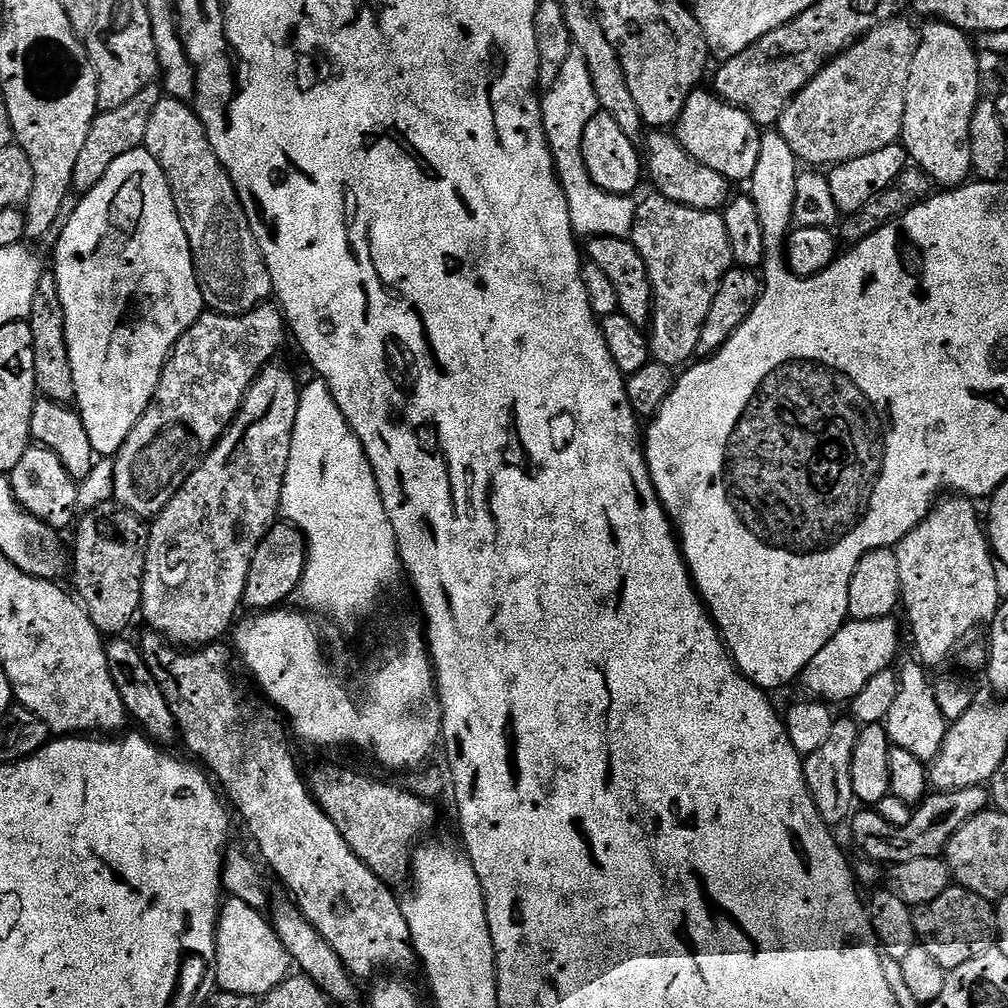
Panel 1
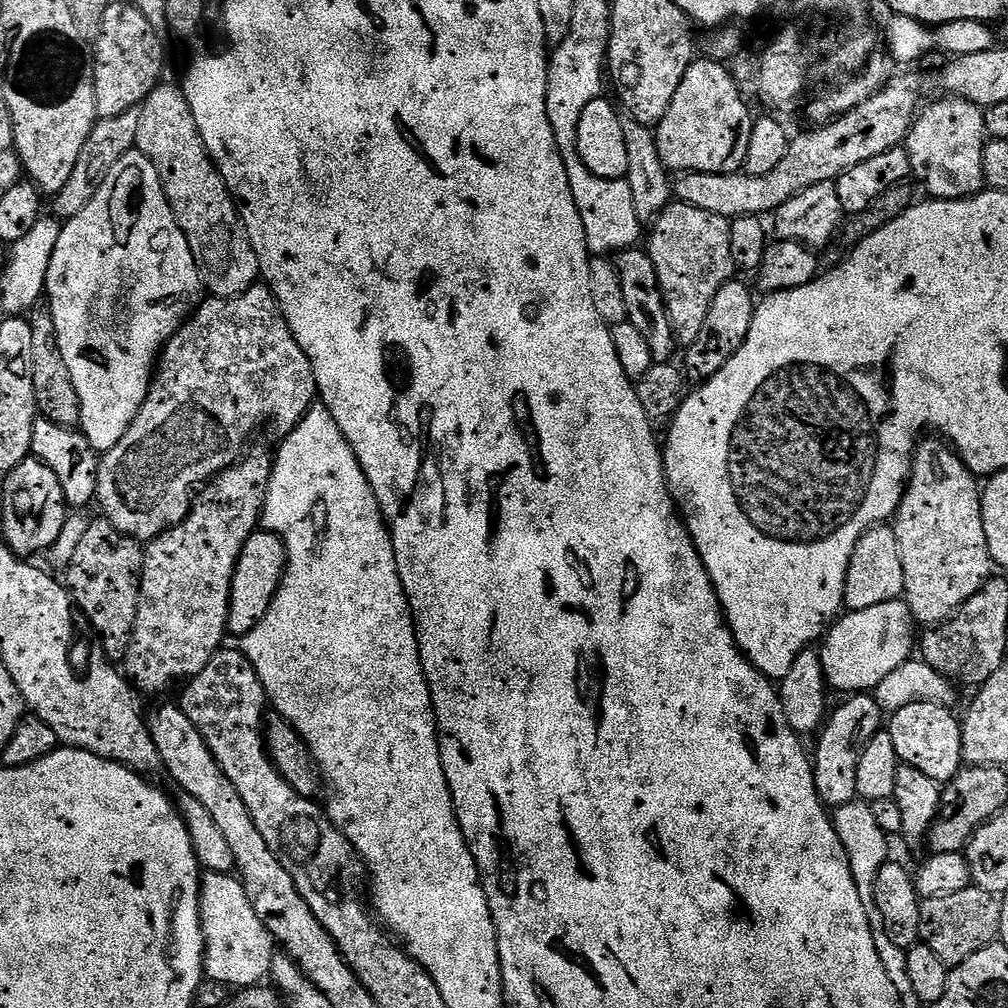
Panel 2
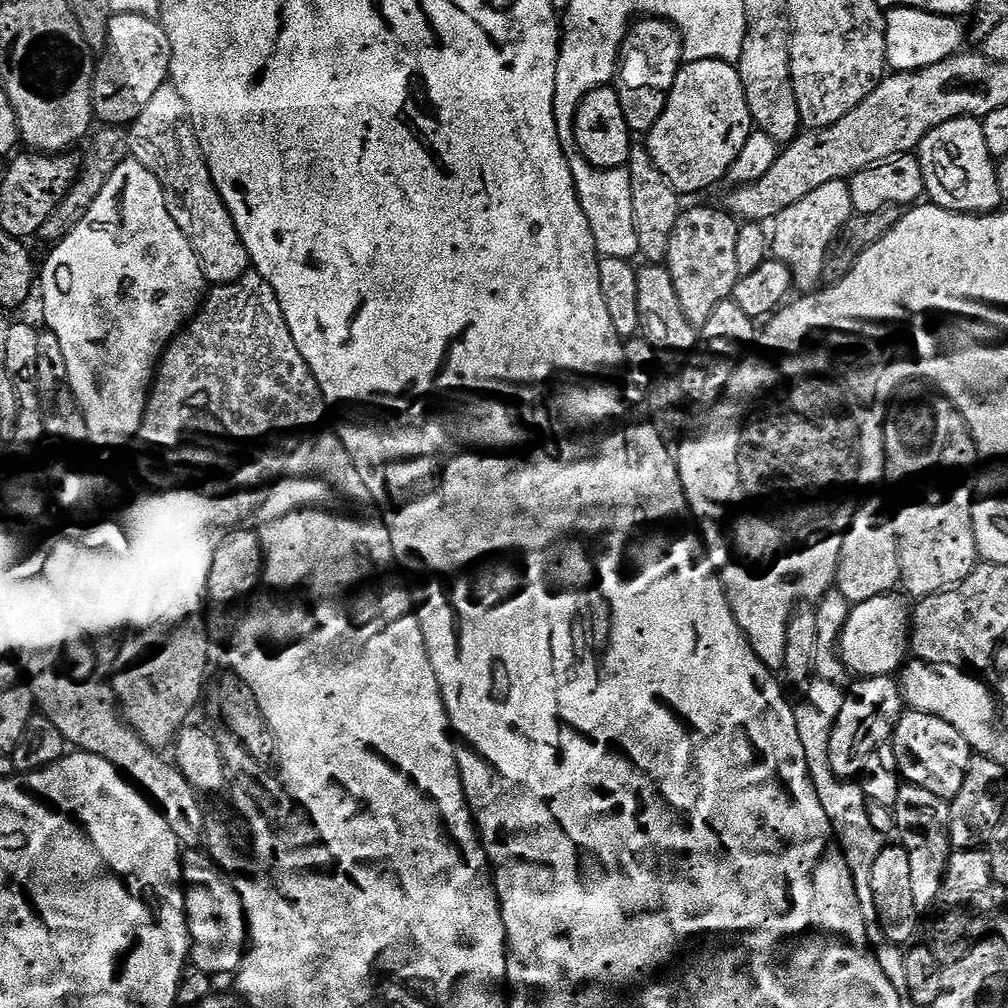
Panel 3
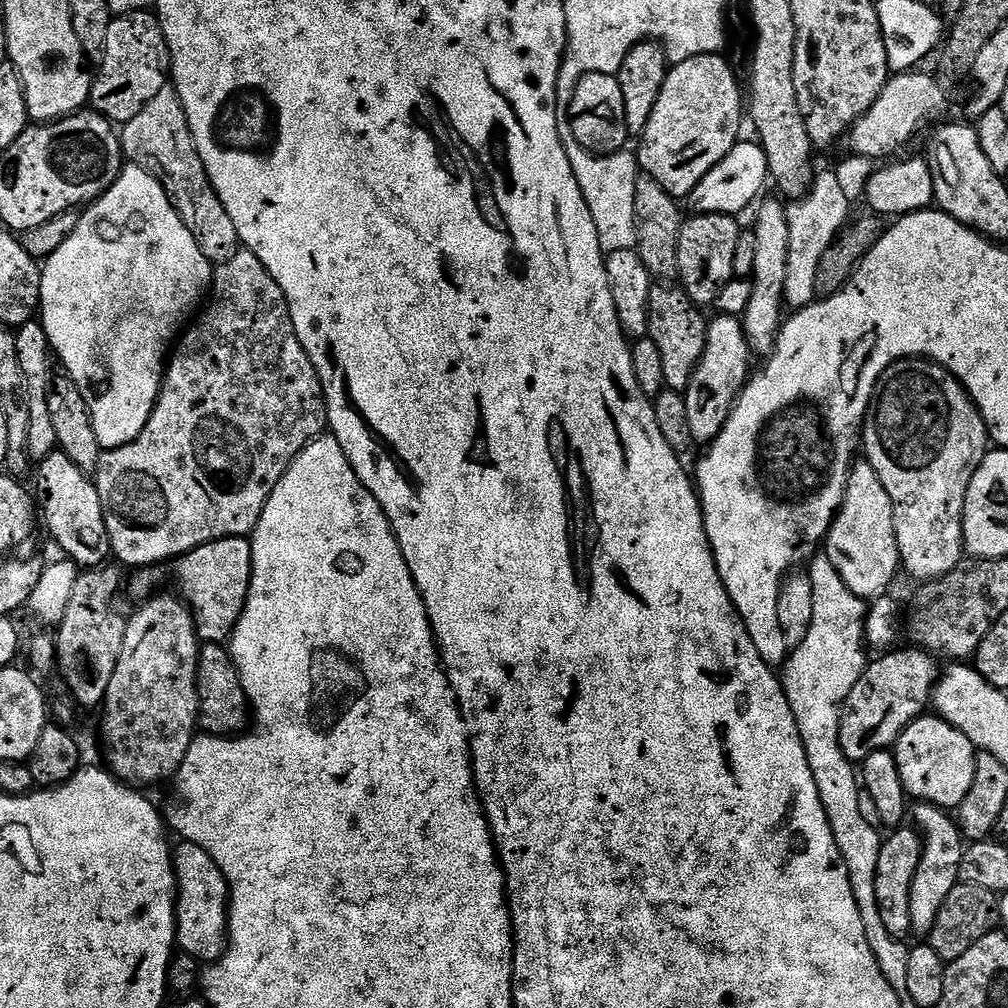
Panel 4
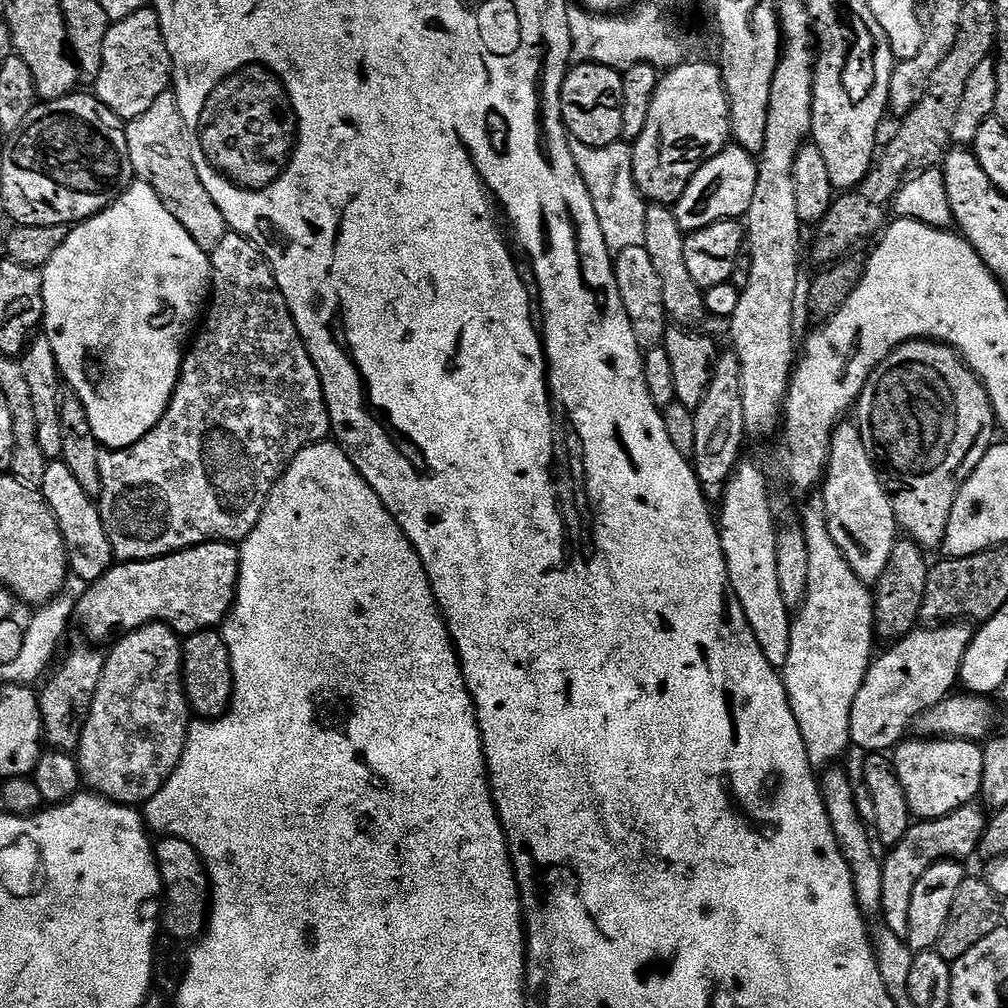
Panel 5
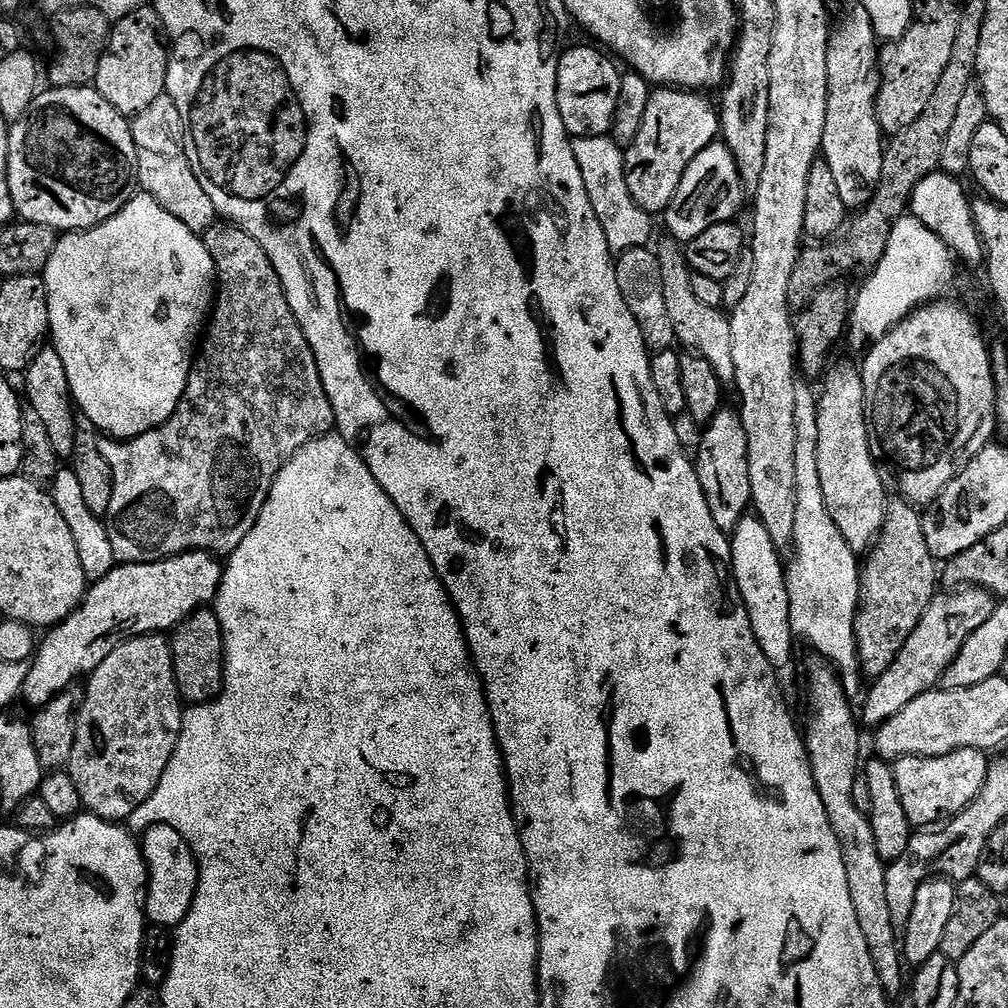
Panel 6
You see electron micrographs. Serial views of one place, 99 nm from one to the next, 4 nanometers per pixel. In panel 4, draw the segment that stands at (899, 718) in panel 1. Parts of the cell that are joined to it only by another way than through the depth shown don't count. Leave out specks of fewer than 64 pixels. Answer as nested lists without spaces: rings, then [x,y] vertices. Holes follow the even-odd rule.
[[[935,714],[919,716],[913,724],[906,726],[894,745],[898,774],[902,774],[902,786],[909,797],[945,810],[959,809],[966,794],[970,794],[970,786],[974,786],[977,751],[962,730],[950,726]]]

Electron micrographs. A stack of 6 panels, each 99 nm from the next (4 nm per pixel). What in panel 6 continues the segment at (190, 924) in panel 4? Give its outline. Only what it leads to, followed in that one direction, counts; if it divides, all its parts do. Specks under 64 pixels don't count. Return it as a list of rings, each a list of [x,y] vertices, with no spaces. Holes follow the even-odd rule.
[[[155,824],[142,833],[144,860],[148,864],[148,897],[144,914],[149,925],[165,930],[175,930],[190,912],[194,894],[198,890],[200,867],[192,847],[169,824]]]

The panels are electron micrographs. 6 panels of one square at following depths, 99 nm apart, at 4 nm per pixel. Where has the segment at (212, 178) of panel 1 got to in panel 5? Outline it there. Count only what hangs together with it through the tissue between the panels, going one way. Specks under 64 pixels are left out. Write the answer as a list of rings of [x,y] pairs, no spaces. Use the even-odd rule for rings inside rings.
[[[175,91],[164,92],[146,114],[138,114],[138,118],[127,121],[124,133],[133,173],[156,191],[158,198],[162,198],[162,206],[182,222],[182,230],[210,254],[230,229],[222,210],[214,206],[214,198],[210,198],[206,186],[202,186],[202,178],[198,178],[192,157],[192,140],[178,110]]]

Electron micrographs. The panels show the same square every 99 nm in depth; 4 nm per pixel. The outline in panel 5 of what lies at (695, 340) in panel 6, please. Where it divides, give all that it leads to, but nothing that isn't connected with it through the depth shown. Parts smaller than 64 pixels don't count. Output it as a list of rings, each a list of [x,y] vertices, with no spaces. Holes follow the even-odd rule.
[[[649,203],[646,210],[646,242],[644,249],[650,254],[654,271],[662,282],[662,302],[666,306],[669,317],[680,326],[696,326],[706,316],[706,292],[694,282],[686,266],[686,233],[680,229],[675,211],[666,204]]]

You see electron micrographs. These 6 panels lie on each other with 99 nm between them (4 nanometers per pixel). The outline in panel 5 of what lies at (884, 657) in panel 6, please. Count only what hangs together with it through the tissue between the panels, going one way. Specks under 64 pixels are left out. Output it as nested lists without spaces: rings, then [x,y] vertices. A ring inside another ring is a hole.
[[[907,538],[897,539],[894,550],[890,554],[890,562],[886,570],[874,584],[874,603],[876,606],[875,631],[880,632],[895,642],[901,636],[907,636],[917,627],[920,620],[920,607],[926,592],[926,578],[930,567],[929,561],[924,561],[925,549]]]

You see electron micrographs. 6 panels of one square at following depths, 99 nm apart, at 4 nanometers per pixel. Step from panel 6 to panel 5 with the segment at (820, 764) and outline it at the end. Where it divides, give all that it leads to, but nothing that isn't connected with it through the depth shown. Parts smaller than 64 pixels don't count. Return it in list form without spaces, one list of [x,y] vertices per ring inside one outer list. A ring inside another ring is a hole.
[[[840,766],[829,767],[819,777],[820,793],[828,811],[830,826],[834,830],[838,846],[848,863],[860,911],[864,914],[869,914],[868,912],[876,914],[880,912],[882,906],[882,870],[884,865],[881,857],[879,855],[876,857],[877,845],[874,843],[873,833],[870,831],[865,817],[864,820],[860,817],[860,808],[856,805],[856,792],[852,789],[852,780],[842,769],[836,767]]]

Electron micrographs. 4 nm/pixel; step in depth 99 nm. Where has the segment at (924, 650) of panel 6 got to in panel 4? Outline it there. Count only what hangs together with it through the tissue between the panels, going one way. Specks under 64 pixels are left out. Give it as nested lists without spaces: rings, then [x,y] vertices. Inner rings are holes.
[[[915,646],[907,647],[901,652],[885,651],[881,655],[884,656],[881,660],[873,659],[864,669],[862,678],[858,678],[858,686],[854,686],[854,690],[850,690],[850,698],[846,698],[844,713],[840,719],[840,745],[848,760],[863,762],[870,754],[891,749],[897,738],[906,730],[906,726],[913,724],[919,716],[925,715],[932,692],[936,689],[938,660],[937,657]]]

